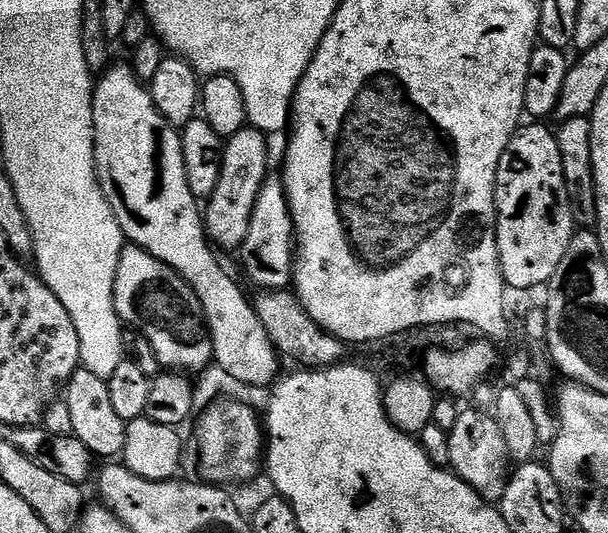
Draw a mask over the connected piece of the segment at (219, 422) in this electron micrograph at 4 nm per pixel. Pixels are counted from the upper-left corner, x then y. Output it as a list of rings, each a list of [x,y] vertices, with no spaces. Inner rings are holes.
[[[219,399],[201,410],[198,421],[198,469],[203,482],[219,487],[229,486],[229,481],[250,481],[264,461],[264,425],[256,414],[255,406],[246,406],[233,399]]]

